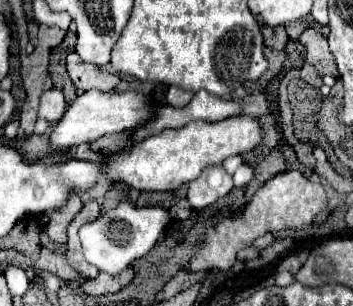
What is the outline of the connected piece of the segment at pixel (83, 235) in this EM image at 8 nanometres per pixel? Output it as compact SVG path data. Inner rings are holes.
M120 203L116 209L102 213L98 219L78 231L84 257L102 273L116 275L154 247L168 221L170 215L162 207L134 207L130 203Z

